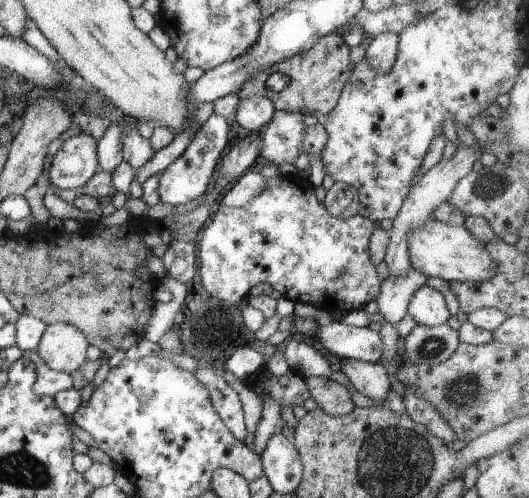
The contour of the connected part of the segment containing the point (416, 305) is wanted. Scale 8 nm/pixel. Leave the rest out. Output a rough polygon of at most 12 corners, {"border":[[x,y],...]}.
{"border":[[431,287],[413,295],[407,314],[427,327],[451,318],[445,297]]}

